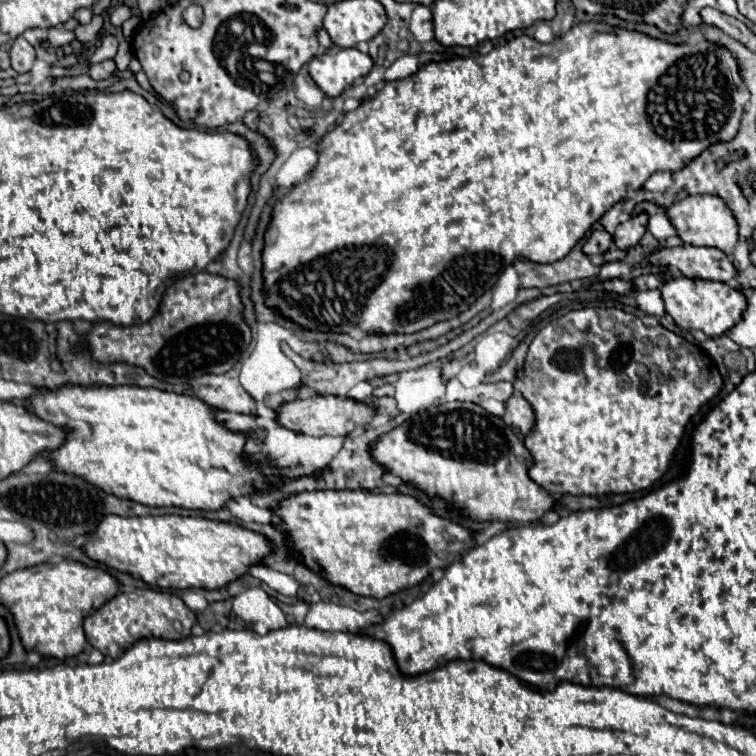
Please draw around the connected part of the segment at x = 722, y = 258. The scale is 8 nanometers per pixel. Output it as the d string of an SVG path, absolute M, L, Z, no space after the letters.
M682 245L672 249L660 249L650 255L650 261L654 265L674 265L680 269L682 275L698 277L698 279L728 283L738 275L736 267L726 257L726 253L714 247Z

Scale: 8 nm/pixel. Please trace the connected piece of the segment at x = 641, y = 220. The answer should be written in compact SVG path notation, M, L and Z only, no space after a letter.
M638 213L638 215L632 215L626 223L620 223L614 233L616 247L630 249L632 245L636 245L642 239L642 235L646 233L646 221L648 221L648 215Z

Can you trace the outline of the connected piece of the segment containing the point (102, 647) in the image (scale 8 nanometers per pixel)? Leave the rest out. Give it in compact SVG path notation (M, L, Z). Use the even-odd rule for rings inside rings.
M144 587L132 593L118 593L100 609L90 613L84 619L84 633L88 643L94 649L98 649L106 659L116 659L142 637L186 639L190 635L194 621L196 615L184 605L184 601L178 595Z

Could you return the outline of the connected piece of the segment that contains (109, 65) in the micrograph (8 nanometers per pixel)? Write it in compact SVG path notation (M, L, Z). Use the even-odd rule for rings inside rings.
M102 61L102 63L90 67L90 77L96 79L96 81L100 81L100 79L108 79L114 71L116 71L114 61Z

